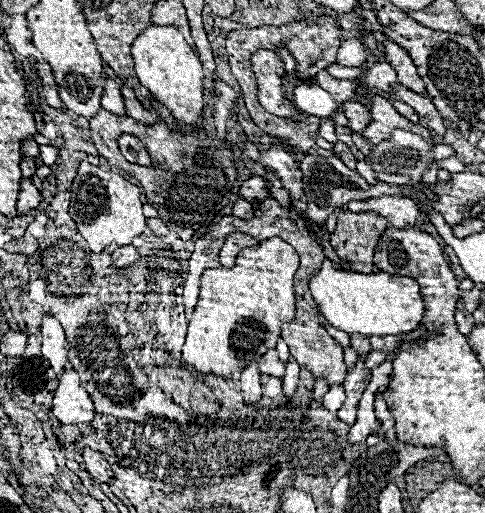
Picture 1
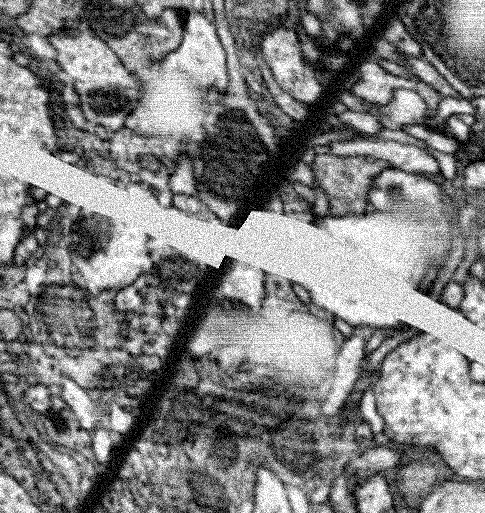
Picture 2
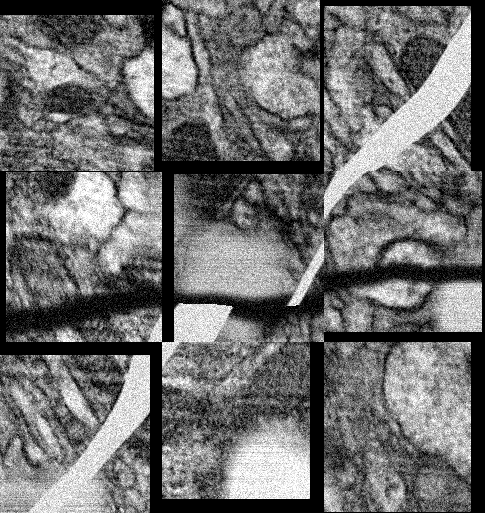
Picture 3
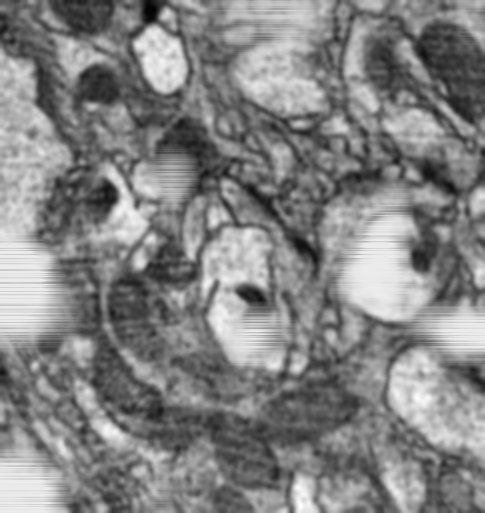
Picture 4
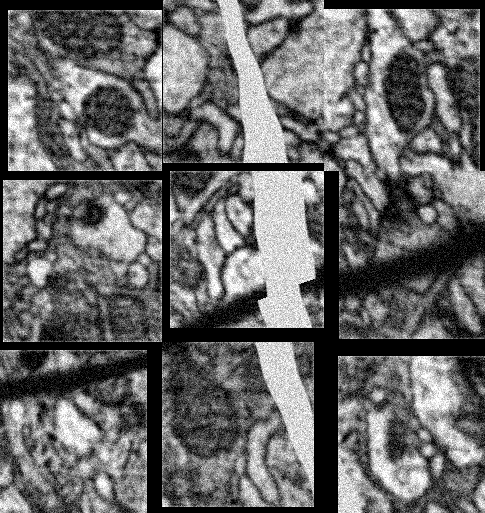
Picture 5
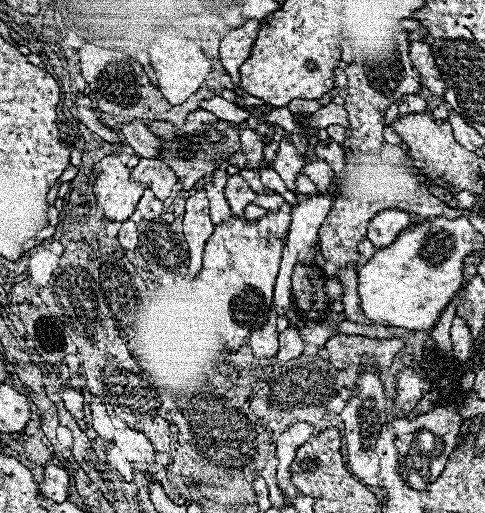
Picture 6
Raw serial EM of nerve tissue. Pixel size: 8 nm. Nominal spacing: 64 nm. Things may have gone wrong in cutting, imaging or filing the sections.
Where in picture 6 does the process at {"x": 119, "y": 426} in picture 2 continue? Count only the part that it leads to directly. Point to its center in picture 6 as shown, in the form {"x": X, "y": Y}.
{"x": 135, "y": 449}

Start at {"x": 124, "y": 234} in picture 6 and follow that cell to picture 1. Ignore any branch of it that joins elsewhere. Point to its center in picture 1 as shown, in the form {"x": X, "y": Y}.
{"x": 125, "y": 256}

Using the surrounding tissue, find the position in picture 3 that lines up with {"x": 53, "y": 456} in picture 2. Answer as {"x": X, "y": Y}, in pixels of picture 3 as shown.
{"x": 13, "y": 390}

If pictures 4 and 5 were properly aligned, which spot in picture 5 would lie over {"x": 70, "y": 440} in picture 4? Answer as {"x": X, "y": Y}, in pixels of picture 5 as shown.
{"x": 27, "y": 413}

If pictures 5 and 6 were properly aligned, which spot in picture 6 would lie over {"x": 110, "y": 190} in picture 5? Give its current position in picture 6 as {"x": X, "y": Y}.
{"x": 113, "y": 152}

